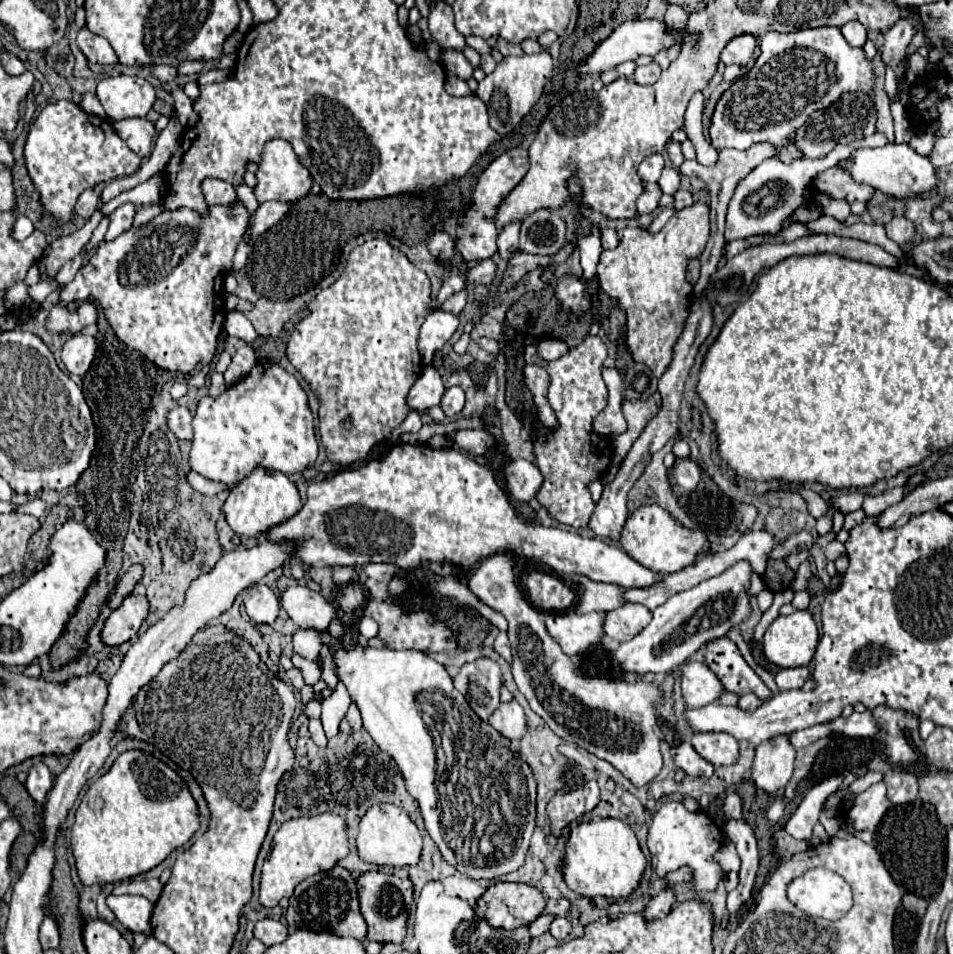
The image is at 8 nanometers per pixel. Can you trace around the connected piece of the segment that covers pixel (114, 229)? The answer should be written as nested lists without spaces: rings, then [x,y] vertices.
[[[125,203],[121,207],[117,207],[111,213],[111,223],[109,223],[109,231],[105,235],[105,241],[113,241],[117,239],[121,233],[129,231],[133,227],[133,205]]]

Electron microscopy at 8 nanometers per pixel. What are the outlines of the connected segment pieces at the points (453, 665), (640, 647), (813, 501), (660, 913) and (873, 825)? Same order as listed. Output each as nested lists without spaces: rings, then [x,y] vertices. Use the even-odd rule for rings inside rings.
[[[472,649],[470,651],[459,653],[456,651],[455,653],[450,654],[431,653],[429,651],[425,651],[425,653],[444,665],[452,679],[457,675],[457,667],[461,667],[465,662],[471,662],[473,659],[477,659],[477,657],[481,655],[481,651],[479,651],[479,649]]]
[[[737,563],[725,573],[711,577],[687,591],[675,593],[663,605],[653,611],[653,621],[631,641],[621,643],[611,655],[623,671],[633,673],[669,673],[685,663],[695,651],[711,643],[711,639],[723,637],[731,627],[737,627],[751,613],[749,609],[749,563]],[[677,633],[677,641],[675,641]]]
[[[807,487],[797,489],[797,493],[801,493],[805,499],[809,499],[809,513],[811,513],[815,519],[819,519],[819,517],[827,515],[829,507],[827,507],[827,503],[821,499],[821,495],[813,493],[813,491],[811,491],[811,489],[807,489]]]
[[[663,889],[659,895],[651,897],[651,901],[645,905],[645,909],[641,911],[643,915],[643,921],[645,923],[651,923],[655,919],[661,919],[665,917],[669,911],[671,911],[671,905],[675,901],[675,893],[669,891],[669,889]]]
[[[879,781],[865,789],[859,797],[855,797],[853,805],[847,809],[847,819],[853,823],[857,831],[875,831],[889,807],[891,803],[887,799],[887,787],[883,781]]]

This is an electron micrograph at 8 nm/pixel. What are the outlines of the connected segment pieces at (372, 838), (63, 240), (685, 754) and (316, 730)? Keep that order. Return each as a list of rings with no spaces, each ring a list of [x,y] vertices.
[[[375,805],[369,807],[359,823],[357,835],[357,851],[365,863],[373,865],[391,865],[391,867],[405,867],[415,865],[421,857],[421,833],[417,825],[409,819],[409,815],[397,805]]]
[[[97,209],[95,215],[77,233],[71,233],[67,237],[59,237],[45,249],[45,255],[41,261],[47,267],[49,277],[55,277],[61,271],[61,267],[83,249],[83,245],[91,239],[91,233],[99,221],[101,221],[101,209]]]
[[[683,741],[677,745],[675,757],[673,757],[675,765],[681,767],[687,775],[691,777],[711,777],[713,775],[713,765],[709,761],[705,761],[689,741]]]
[[[311,719],[309,721],[309,733],[311,733],[311,739],[319,745],[319,747],[325,747],[327,745],[327,737],[323,733],[323,727],[321,727],[321,721],[319,719]]]

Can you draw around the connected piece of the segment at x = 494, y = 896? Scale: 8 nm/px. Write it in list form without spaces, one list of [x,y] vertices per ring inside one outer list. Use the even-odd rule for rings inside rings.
[[[493,883],[483,897],[477,901],[477,917],[485,919],[491,927],[503,927],[503,929],[517,929],[521,925],[533,923],[545,909],[545,897],[541,891],[533,885],[525,883]]]

